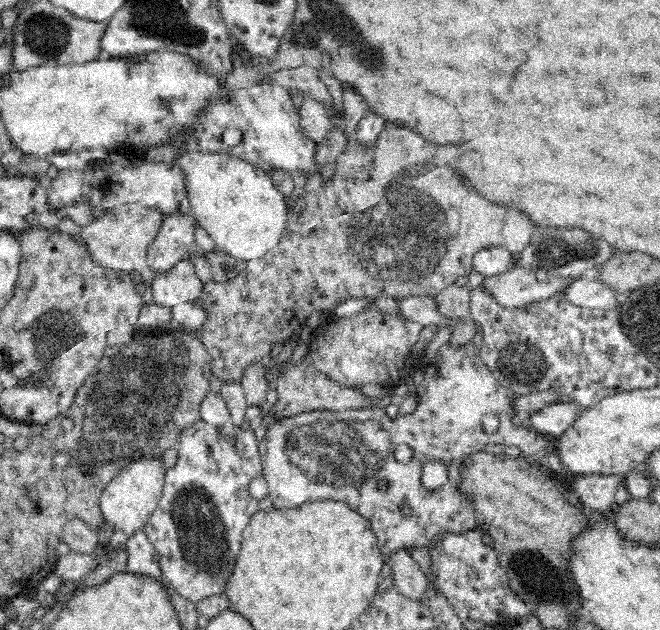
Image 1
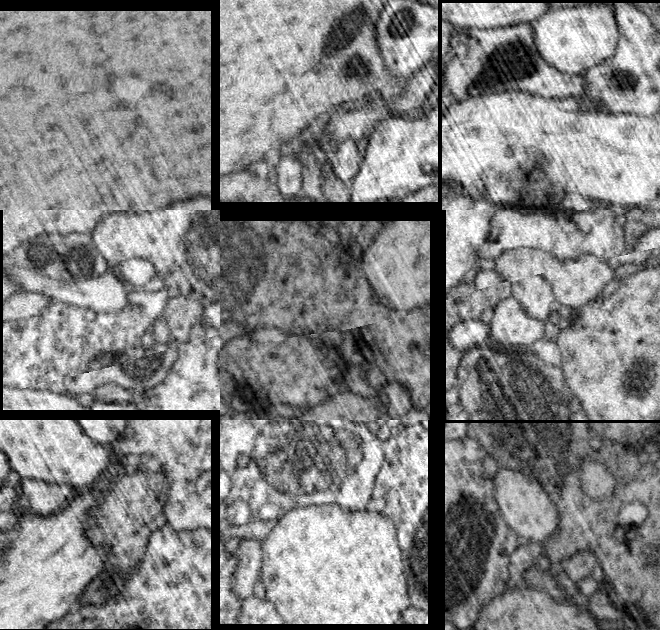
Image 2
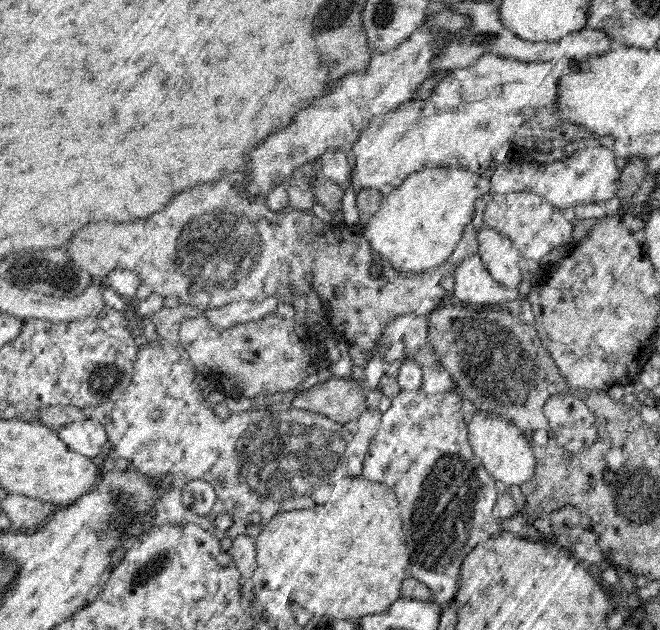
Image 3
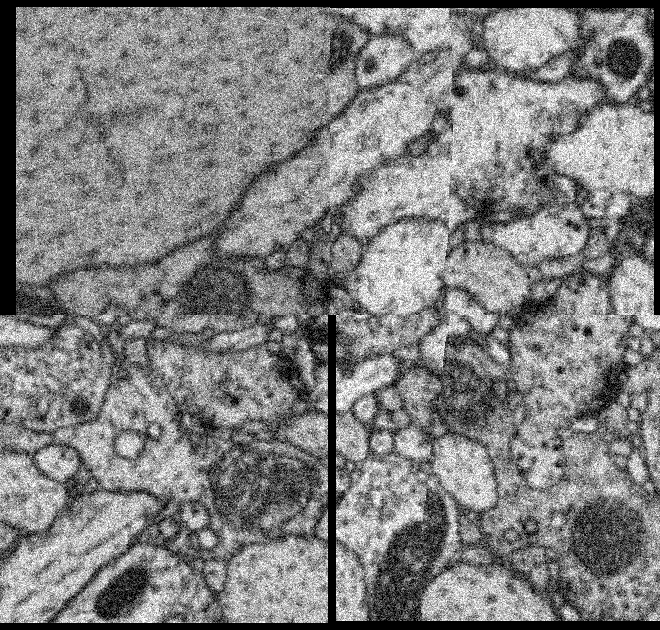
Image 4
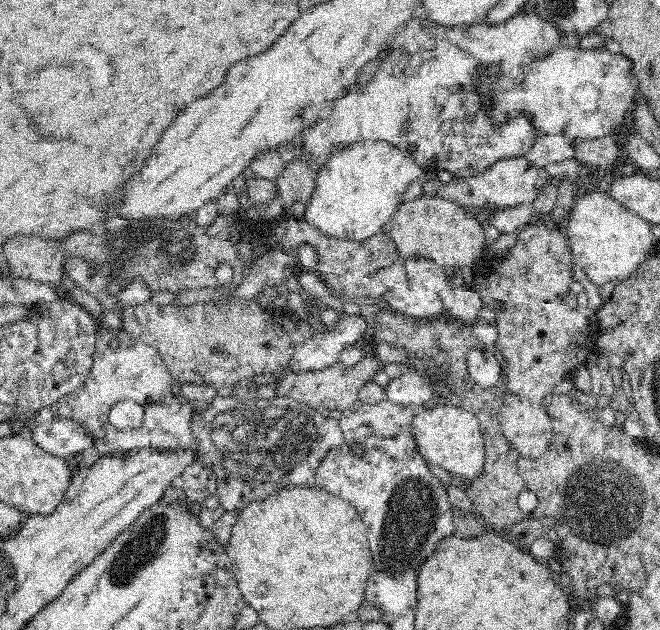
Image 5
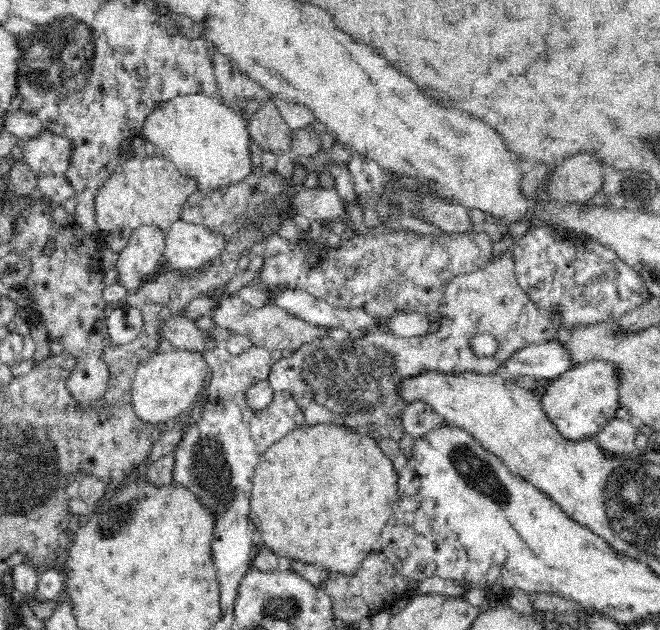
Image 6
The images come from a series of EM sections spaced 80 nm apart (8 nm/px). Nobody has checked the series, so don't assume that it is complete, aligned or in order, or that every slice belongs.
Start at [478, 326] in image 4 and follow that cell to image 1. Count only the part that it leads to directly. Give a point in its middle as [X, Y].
[176, 240]

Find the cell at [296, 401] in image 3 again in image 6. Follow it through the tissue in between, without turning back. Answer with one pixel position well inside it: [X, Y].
[271, 328]

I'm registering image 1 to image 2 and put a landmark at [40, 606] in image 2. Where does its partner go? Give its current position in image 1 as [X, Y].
[604, 598]

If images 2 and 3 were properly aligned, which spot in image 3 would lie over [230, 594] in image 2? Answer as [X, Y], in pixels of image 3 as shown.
[222, 606]

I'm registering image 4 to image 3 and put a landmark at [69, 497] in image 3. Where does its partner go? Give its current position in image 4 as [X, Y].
[38, 524]

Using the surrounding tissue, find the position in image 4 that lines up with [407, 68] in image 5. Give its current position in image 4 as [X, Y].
[468, 110]

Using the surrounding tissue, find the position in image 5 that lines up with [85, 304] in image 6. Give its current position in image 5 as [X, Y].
[522, 343]

